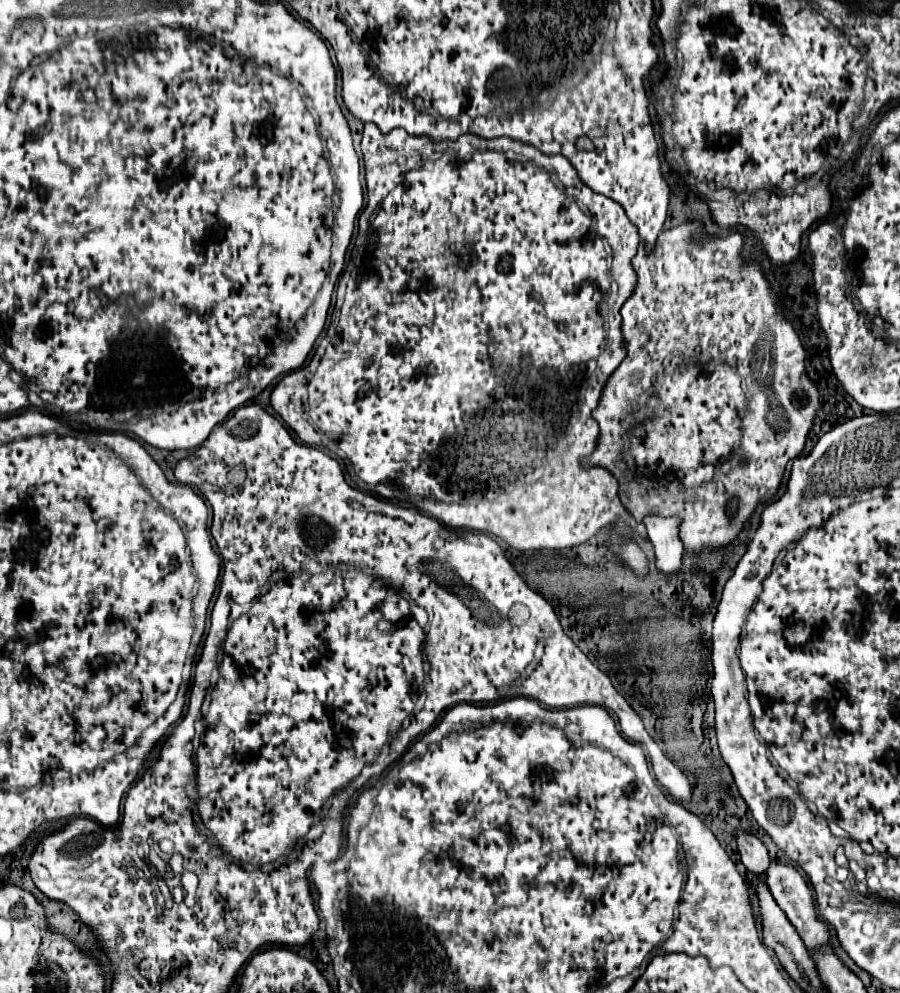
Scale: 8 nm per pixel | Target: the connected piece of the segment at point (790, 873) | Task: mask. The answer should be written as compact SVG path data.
M771 859L771 865L765 873L765 881L769 885L769 891L771 895L775 897L777 905L787 913L789 921L795 925L795 929L799 931L803 943L807 949L815 949L815 945L825 945L829 943L829 929L825 923L821 923L817 919L817 913L813 909L813 897L811 897L811 889L807 887L805 879L801 877L801 873L791 865L791 863L785 863L781 865L779 859Z

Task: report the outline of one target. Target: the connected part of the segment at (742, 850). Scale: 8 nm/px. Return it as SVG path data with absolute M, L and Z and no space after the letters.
M743 829L735 831L735 839L737 839L737 849L739 849L739 855L741 855L741 863L751 873L763 875L767 865L769 865L769 853L767 853L765 845L755 835L751 835L749 831L743 831Z

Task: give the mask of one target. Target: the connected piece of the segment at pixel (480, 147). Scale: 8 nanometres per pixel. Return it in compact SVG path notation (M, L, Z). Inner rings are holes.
M367 123L361 141L361 153L367 187L367 204L363 209L363 219L367 219L369 229L363 253L359 253L349 265L351 277L345 291L345 303L341 307L337 337L327 347L315 375L309 367L303 367L299 371L285 375L275 385L271 393L271 407L275 409L275 413L281 415L281 419L307 445L321 445L325 433L329 439L337 441L337 447L353 463L353 469L363 483L373 487L387 487L387 491L391 491L391 497L403 495L403 499L407 501L417 501L421 497L423 503L427 503L427 515L431 515L447 527L495 535L519 551L575 547L593 539L597 533L607 531L611 525L615 527L619 521L635 535L647 537L645 527L639 525L631 517L631 513L621 505L617 495L617 479L601 467L587 471L579 465L579 459L593 451L599 435L599 427L591 417L591 411L599 404L605 379L625 357L623 337L619 329L619 309L625 303L625 299L633 293L637 281L629 261L635 255L639 243L637 229L625 215L625 209L605 195L595 195L587 191L585 185L577 179L575 169L567 163L567 159L545 157L535 147L505 137L479 139L475 135L461 135L457 141L431 143L429 139L413 137L403 129L393 129L391 133L383 135L373 123ZM469 145L475 145L473 153L469 153ZM549 173L557 175L557 179L565 185L565 191L559 191L555 187ZM309 417L315 425L319 425L321 431L311 423Z

